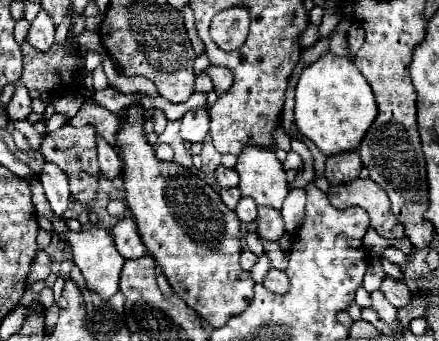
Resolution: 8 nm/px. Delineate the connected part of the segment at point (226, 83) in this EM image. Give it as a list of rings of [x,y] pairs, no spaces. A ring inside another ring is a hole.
[[[209,66],[207,74],[211,76],[213,84],[215,84],[215,94],[223,94],[231,88],[233,84],[233,72],[229,68],[221,68],[221,66]]]

